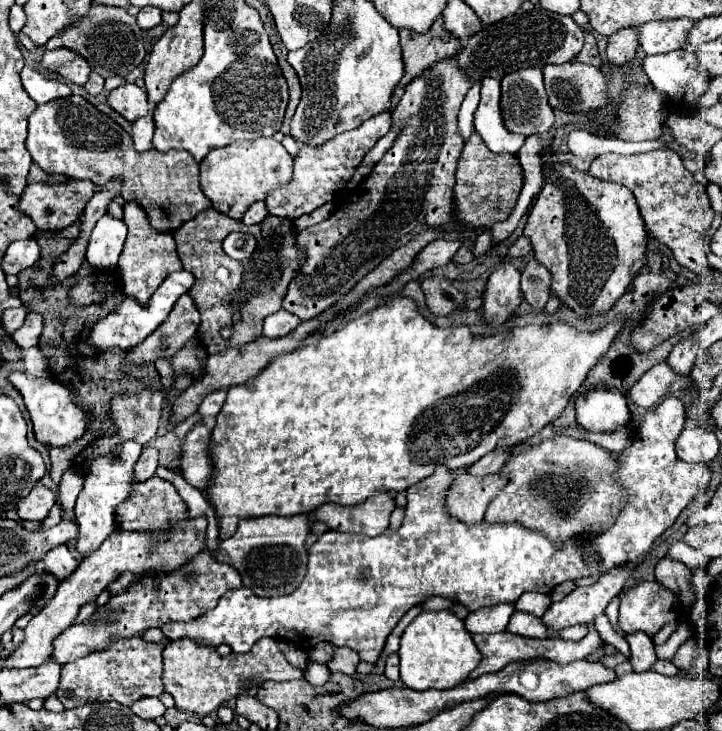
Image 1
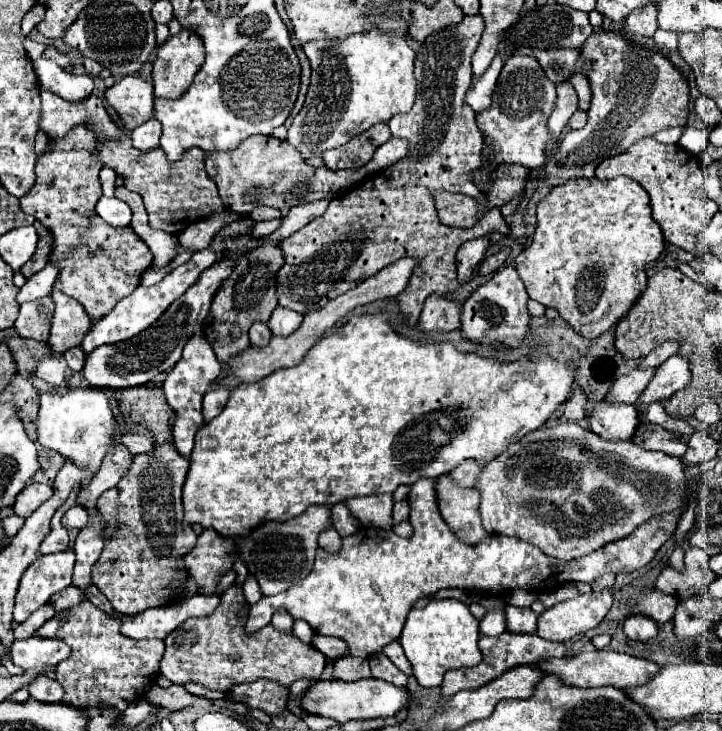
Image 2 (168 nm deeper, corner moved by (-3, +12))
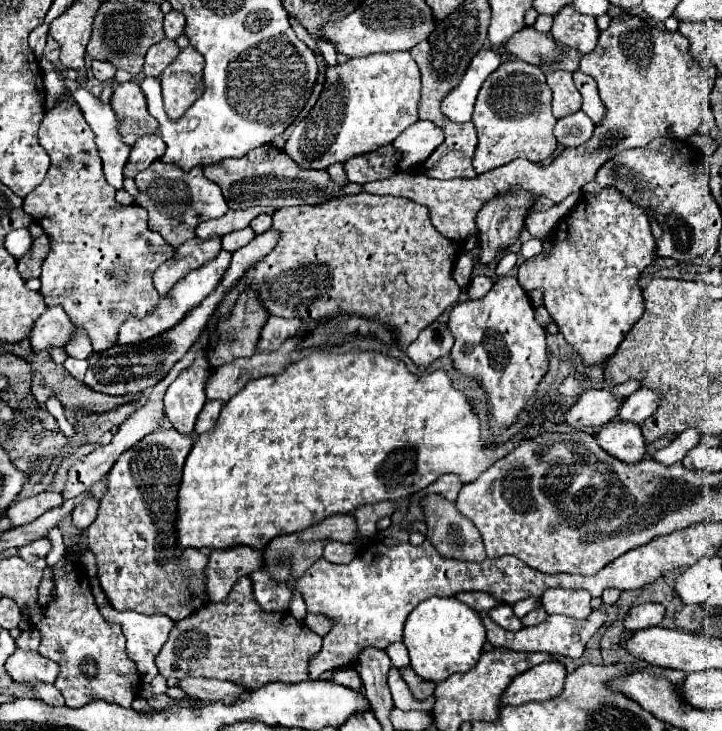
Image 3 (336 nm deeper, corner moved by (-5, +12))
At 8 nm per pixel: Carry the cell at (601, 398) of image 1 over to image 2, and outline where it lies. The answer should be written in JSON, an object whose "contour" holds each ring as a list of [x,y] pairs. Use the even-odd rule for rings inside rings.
{"contour":[[[600,402],[590,414],[590,428],[606,440],[632,440],[638,428],[638,410],[628,404]]]}

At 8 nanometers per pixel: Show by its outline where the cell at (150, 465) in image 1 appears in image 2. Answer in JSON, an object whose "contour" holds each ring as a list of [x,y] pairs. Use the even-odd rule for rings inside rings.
{"contour":[[[112,442],[110,450],[106,452],[100,470],[90,480],[88,486],[82,486],[76,496],[76,504],[86,506],[88,510],[94,508],[94,502],[110,488],[114,488],[120,480],[120,476],[126,474],[126,468],[130,468],[132,454],[126,450],[122,442]]]}

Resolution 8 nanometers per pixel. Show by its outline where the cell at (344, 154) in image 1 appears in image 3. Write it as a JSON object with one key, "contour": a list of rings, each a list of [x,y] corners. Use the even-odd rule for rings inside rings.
{"contour":[[[392,144],[378,148],[376,152],[368,152],[366,156],[354,156],[352,160],[344,162],[344,170],[350,182],[374,182],[374,180],[382,180],[388,178],[396,172],[396,150],[392,148]]]}

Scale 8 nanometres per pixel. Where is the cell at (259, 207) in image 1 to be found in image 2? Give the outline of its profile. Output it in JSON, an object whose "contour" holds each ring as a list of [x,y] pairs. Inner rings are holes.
{"contour":[[[262,206],[262,208],[254,208],[254,212],[250,214],[250,218],[252,218],[254,222],[260,222],[260,220],[274,220],[274,218],[280,218],[280,216],[282,216],[280,210],[266,208],[266,206]]]}

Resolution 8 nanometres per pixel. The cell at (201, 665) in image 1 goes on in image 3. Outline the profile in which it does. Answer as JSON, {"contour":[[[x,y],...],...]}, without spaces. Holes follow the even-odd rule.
{"contour":[[[240,578],[228,598],[218,604],[206,604],[192,616],[174,624],[168,642],[162,646],[160,654],[156,656],[156,666],[164,678],[184,678],[184,676],[204,676],[216,680],[230,680],[246,690],[258,690],[270,682],[304,682],[310,680],[308,666],[310,660],[320,652],[322,638],[314,634],[308,626],[294,620],[288,612],[268,614],[260,608],[260,604],[252,596],[252,582],[250,578]]]}

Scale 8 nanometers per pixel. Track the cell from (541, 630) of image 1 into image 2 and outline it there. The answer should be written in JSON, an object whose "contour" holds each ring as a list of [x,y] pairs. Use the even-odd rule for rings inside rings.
{"contour":[[[512,604],[504,606],[506,630],[514,634],[534,634],[538,616],[530,608],[516,608]]]}

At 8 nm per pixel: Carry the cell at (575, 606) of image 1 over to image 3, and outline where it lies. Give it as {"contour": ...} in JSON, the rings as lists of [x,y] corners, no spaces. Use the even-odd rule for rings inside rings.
{"contour":[[[592,610],[588,618],[578,620],[572,616],[560,616],[560,614],[550,614],[544,622],[536,624],[536,626],[528,626],[522,628],[518,632],[508,632],[504,628],[500,628],[490,616],[482,616],[484,628],[488,632],[488,640],[494,646],[502,646],[502,648],[514,648],[518,652],[550,652],[550,654],[562,654],[562,656],[570,656],[570,658],[580,658],[584,654],[584,646],[586,642],[598,632],[598,628],[606,622],[608,612],[606,610]]]}

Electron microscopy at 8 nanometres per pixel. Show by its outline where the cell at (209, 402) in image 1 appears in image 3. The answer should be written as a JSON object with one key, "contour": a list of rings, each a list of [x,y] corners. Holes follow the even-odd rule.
{"contour":[[[208,400],[208,402],[204,404],[204,408],[202,408],[202,412],[200,412],[198,420],[196,420],[196,428],[194,428],[196,434],[208,432],[208,430],[216,424],[222,404],[224,404],[224,402],[220,402],[220,400]]]}

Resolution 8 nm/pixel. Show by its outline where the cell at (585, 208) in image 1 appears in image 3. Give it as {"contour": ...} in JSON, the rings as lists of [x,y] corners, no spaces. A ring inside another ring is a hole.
{"contour":[[[604,188],[600,194],[584,194],[576,208],[558,222],[550,244],[552,248],[548,252],[532,256],[518,266],[518,282],[528,294],[532,290],[544,294],[546,310],[558,324],[566,342],[582,356],[584,364],[602,364],[616,352],[618,344],[644,312],[638,276],[656,260],[656,240],[650,230],[648,212],[644,206],[632,204],[632,200],[614,188]]]}

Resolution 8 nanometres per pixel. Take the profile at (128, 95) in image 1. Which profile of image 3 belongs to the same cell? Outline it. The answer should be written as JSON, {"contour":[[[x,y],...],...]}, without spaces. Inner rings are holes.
{"contour":[[[136,82],[118,84],[110,106],[120,122],[120,132],[126,144],[134,144],[144,134],[156,134],[158,122],[148,114],[148,104],[142,88]]]}

